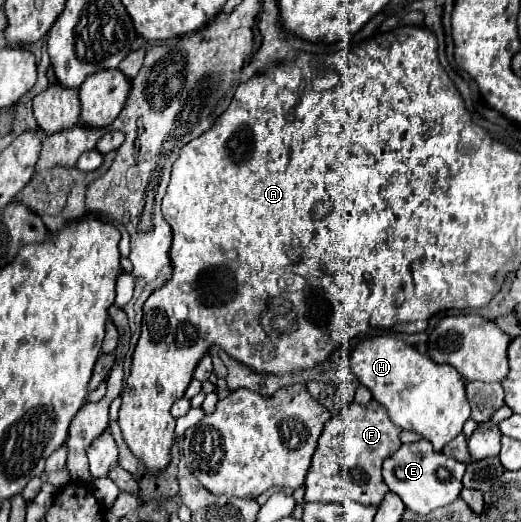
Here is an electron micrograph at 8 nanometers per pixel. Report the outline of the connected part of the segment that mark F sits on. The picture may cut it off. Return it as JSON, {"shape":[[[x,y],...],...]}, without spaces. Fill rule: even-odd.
{"shape":[[[370,400],[366,406],[350,402],[342,412],[334,414],[324,426],[318,440],[318,448],[312,456],[312,464],[306,476],[306,502],[362,502],[378,506],[388,494],[388,486],[382,478],[382,462],[394,454],[402,442],[400,432],[390,416],[378,402]]]}

